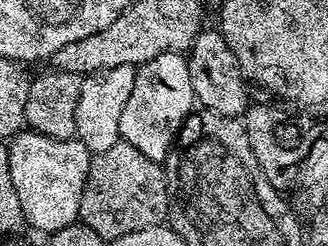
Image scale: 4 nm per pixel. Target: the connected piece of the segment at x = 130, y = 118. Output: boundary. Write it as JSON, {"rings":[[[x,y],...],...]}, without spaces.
{"rings":[[[168,50],[160,56],[154,56],[154,60],[136,67],[130,100],[126,100],[126,108],[122,108],[121,139],[138,148],[142,156],[150,156],[150,160],[163,163],[168,157],[168,151],[173,149],[177,141],[181,122],[193,110],[194,99],[187,57]]]}

